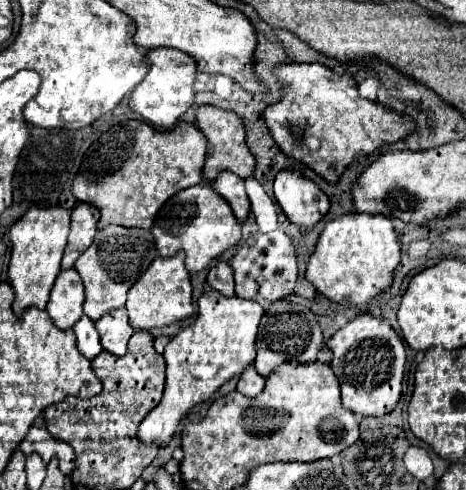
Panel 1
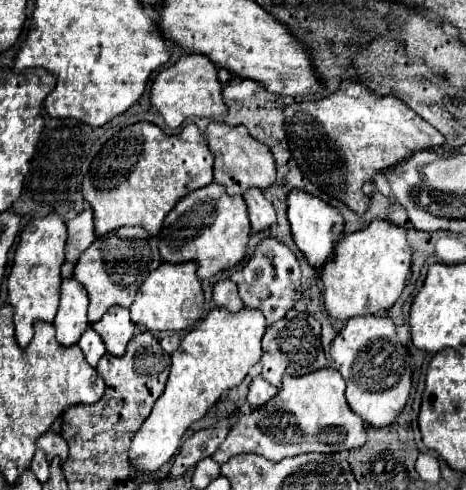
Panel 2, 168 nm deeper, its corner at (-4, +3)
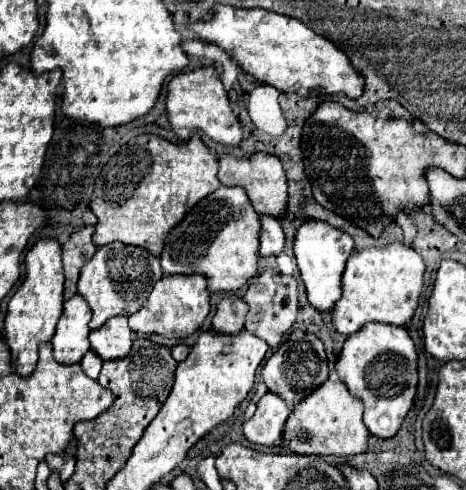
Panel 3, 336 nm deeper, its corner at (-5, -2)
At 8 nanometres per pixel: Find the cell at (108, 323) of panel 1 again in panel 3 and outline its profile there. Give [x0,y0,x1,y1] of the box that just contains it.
[90,315,134,361]

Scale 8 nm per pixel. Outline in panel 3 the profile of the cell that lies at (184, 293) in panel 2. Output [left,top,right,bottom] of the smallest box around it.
[128,275,210,337]

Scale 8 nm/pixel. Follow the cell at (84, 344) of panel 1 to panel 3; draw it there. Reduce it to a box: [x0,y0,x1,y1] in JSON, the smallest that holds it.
[80,349,102,379]

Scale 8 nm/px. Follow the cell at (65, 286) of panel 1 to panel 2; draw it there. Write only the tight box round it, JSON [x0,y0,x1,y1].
[55,280,87,346]

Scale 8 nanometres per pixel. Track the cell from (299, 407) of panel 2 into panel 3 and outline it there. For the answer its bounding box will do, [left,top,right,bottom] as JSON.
[278,381,370,457]

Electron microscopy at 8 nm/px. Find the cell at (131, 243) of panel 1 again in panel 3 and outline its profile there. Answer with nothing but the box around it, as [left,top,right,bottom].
[78,243,162,327]

